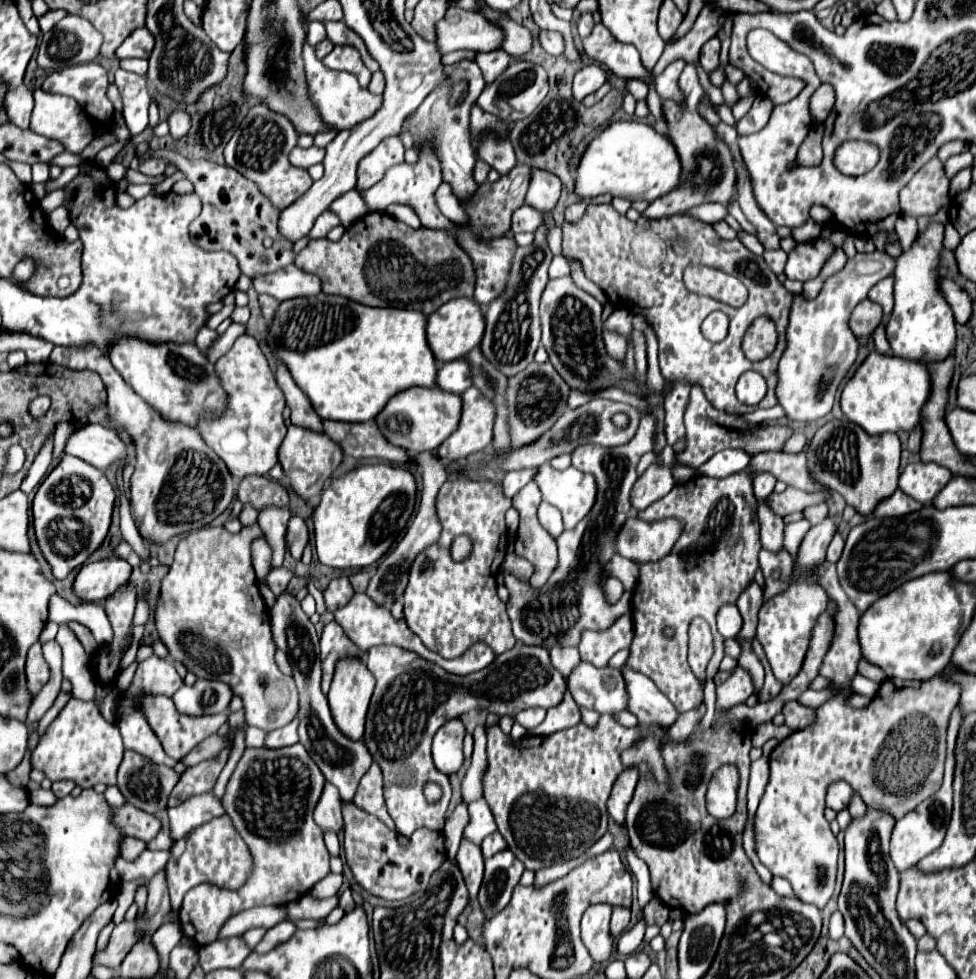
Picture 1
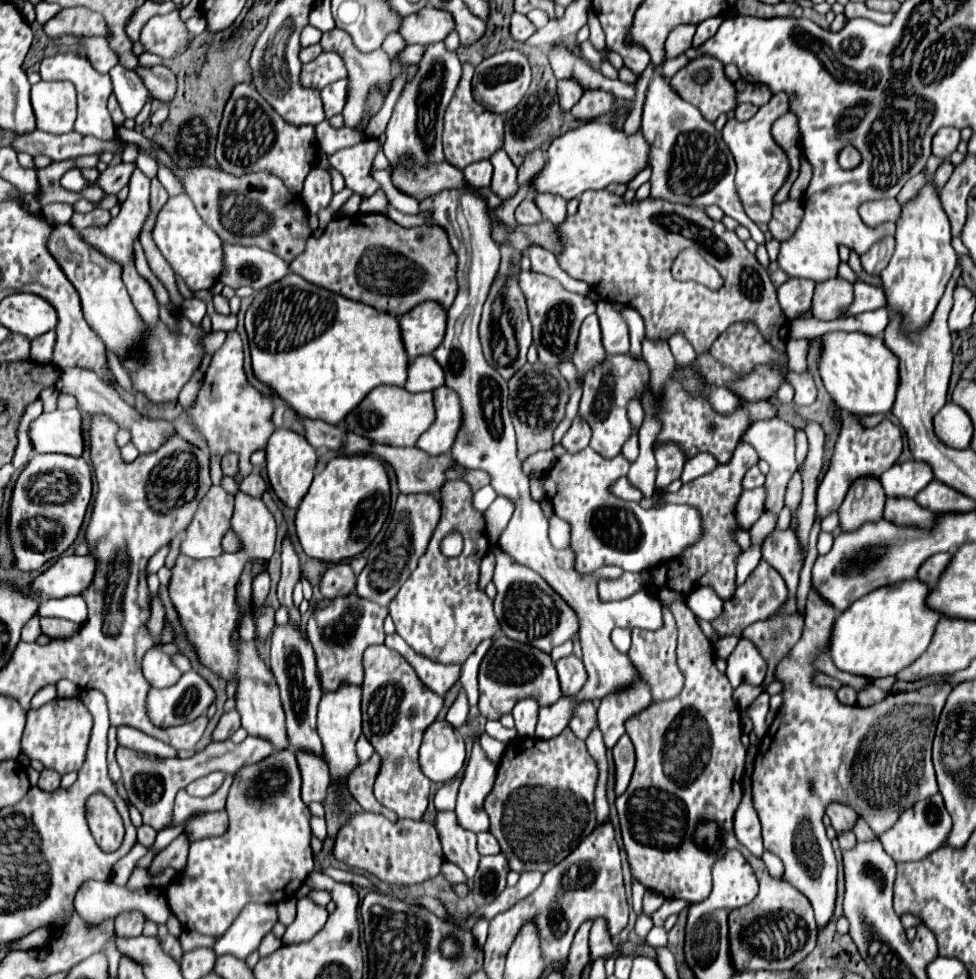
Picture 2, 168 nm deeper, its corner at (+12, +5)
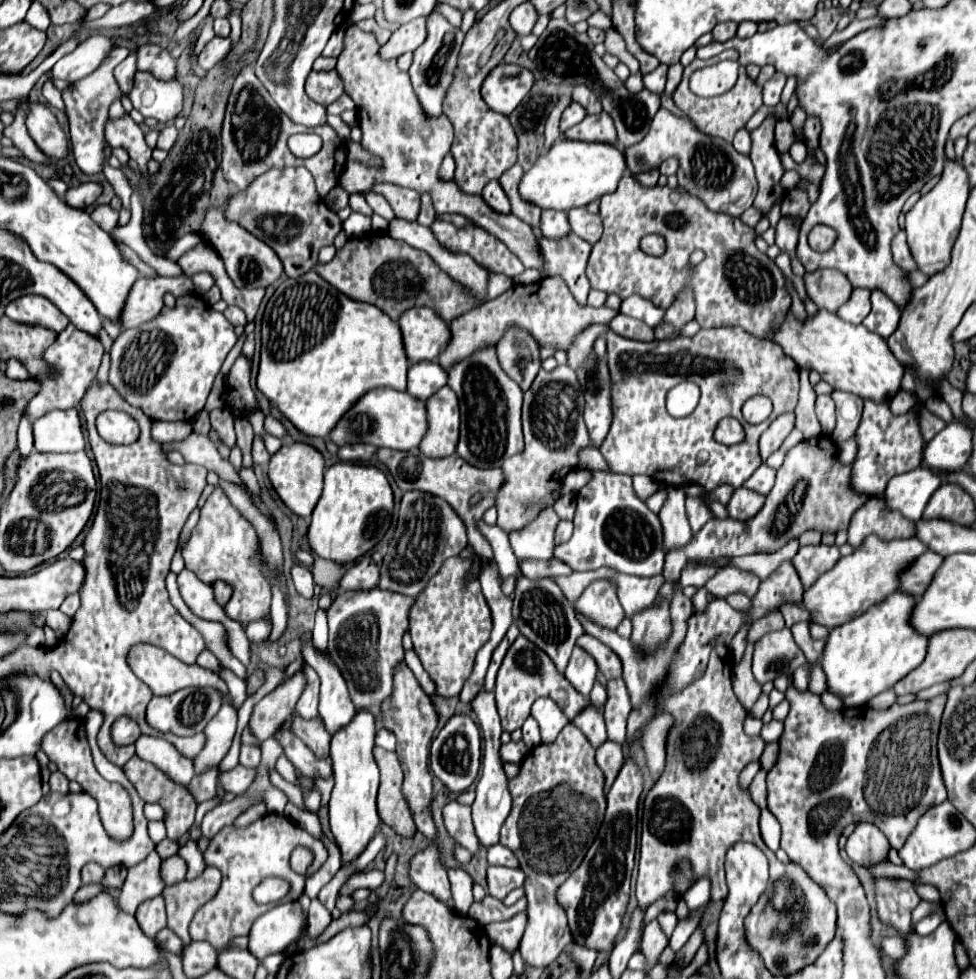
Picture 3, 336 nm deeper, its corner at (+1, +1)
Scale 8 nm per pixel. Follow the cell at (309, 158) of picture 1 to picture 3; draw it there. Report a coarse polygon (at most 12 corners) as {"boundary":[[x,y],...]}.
{"boundary":[[363,193],[349,197],[349,207],[357,213],[371,217],[373,211]]}

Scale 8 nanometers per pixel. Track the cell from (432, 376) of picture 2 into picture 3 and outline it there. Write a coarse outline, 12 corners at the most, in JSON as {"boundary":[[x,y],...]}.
{"boundary":[[437,361],[409,367],[407,391],[425,401],[443,385],[447,371]]}

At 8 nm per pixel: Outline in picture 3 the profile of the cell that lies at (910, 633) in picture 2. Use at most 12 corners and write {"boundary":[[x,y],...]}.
{"boundary":[[891,593],[831,629],[821,667],[845,707],[923,663],[929,637]]}

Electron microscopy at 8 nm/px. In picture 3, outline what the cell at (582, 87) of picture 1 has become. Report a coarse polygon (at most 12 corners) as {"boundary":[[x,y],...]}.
{"boundary":[[577,101],[561,115],[561,133],[583,121],[587,111]]}

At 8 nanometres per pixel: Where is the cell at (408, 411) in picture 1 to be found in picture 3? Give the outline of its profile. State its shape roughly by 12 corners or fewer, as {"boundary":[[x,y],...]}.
{"boundary":[[379,387],[331,439],[411,451],[427,433],[425,401]]}

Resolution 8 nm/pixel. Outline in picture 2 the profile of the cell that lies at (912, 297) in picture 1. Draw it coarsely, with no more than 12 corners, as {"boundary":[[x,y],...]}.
{"boundary":[[930,179],[880,273],[904,331],[930,321],[958,261]]}

